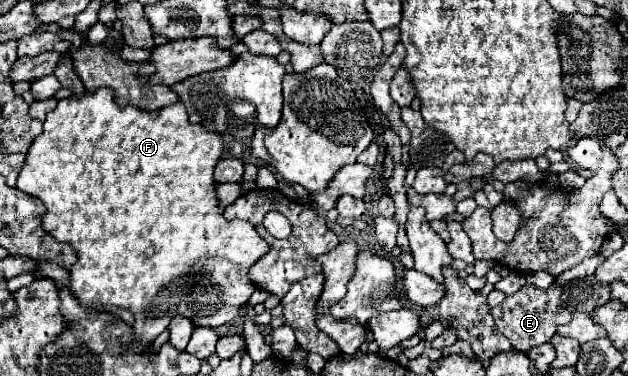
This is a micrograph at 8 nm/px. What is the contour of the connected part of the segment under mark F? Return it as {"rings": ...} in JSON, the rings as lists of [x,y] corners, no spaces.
{"rings":[[[94,90],[92,94],[82,92],[82,94],[72,94],[68,98],[58,100],[58,106],[46,114],[44,120],[44,132],[34,138],[26,162],[18,174],[18,190],[36,196],[44,202],[48,208],[42,226],[48,234],[52,234],[58,242],[68,242],[72,248],[78,252],[78,262],[70,270],[70,290],[78,298],[82,306],[90,304],[116,304],[122,308],[132,310],[136,316],[134,324],[134,334],[138,334],[144,342],[154,342],[154,338],[166,330],[168,322],[174,316],[186,316],[196,322],[196,326],[208,326],[208,328],[218,328],[226,322],[230,322],[238,310],[248,304],[252,292],[256,290],[254,282],[248,278],[248,270],[258,258],[262,258],[270,246],[266,240],[256,232],[256,228],[250,222],[244,220],[226,220],[224,214],[218,210],[218,194],[216,194],[216,180],[214,180],[214,168],[222,160],[224,154],[224,142],[220,132],[204,130],[198,124],[192,124],[188,120],[188,112],[182,102],[176,102],[172,106],[160,108],[156,112],[146,112],[146,110],[136,110],[134,106],[116,106],[114,102],[114,92],[112,90]]]}

